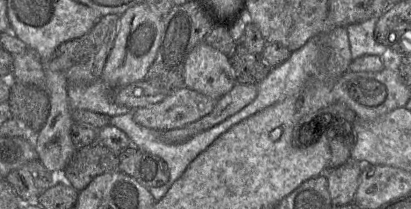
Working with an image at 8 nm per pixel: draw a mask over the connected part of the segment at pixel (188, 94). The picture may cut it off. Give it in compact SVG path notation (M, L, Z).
M187 87L171 92L157 104L133 110L134 121L158 131L179 129L209 114L217 100Z

